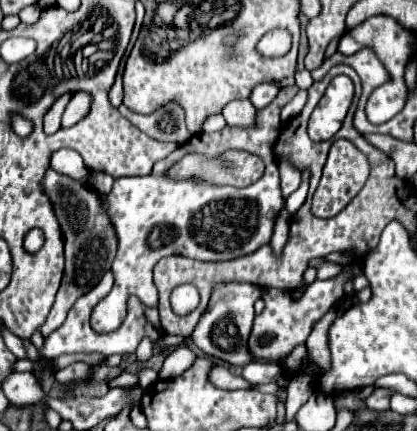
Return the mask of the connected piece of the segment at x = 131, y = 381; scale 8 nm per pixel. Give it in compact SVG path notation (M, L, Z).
M123 371L121 375L117 375L115 379L109 381L109 389L123 387L123 385L135 385L135 383L137 383L137 375L135 373L129 373L129 371Z

